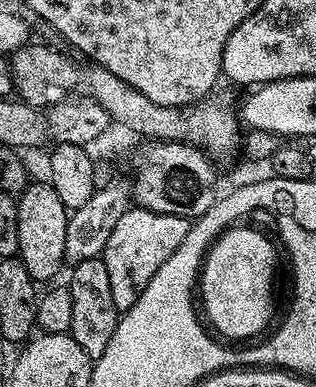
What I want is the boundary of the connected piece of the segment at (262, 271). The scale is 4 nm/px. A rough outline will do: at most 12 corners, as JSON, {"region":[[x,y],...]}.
{"region":[[243,225],[214,241],[198,278],[225,339],[269,324],[276,250]]}

